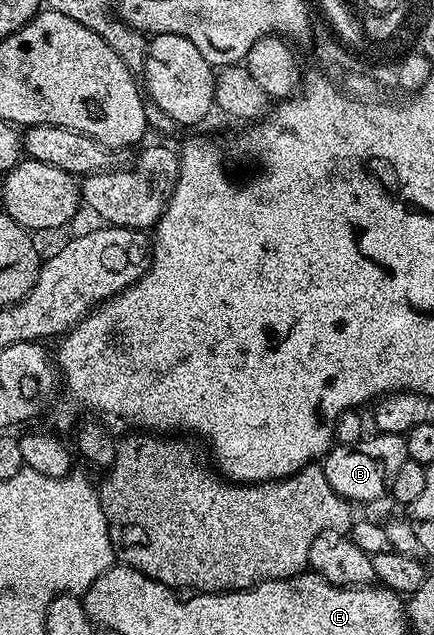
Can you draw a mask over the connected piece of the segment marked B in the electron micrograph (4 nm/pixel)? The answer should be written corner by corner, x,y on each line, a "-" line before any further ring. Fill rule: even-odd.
375,433
372,439
364,437
356,443
339,443
323,456
321,466
329,485
352,505
375,503
391,489
393,477
408,463
407,441
402,434

